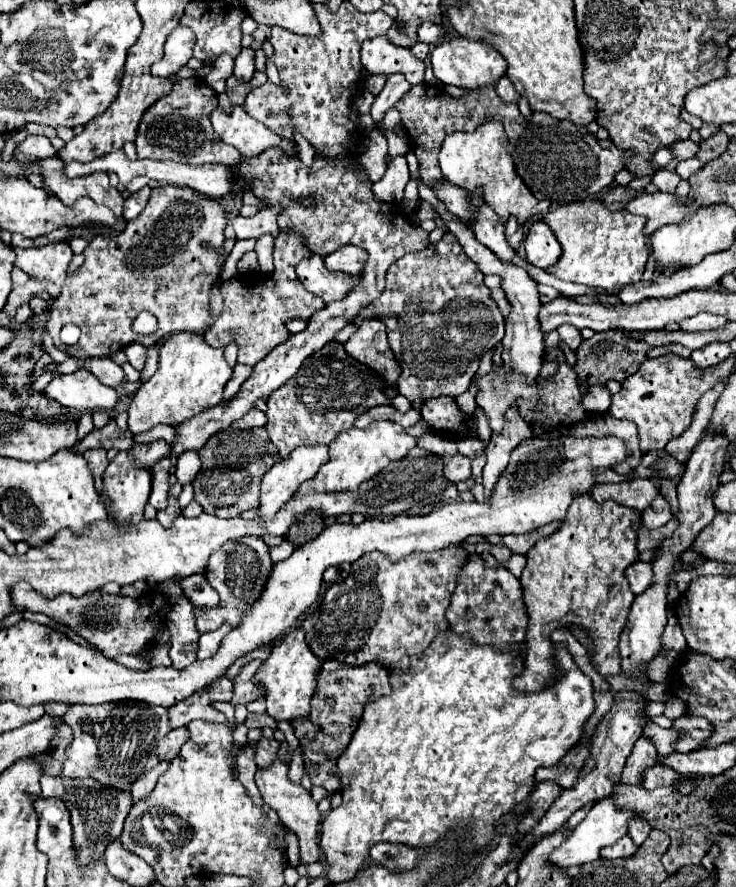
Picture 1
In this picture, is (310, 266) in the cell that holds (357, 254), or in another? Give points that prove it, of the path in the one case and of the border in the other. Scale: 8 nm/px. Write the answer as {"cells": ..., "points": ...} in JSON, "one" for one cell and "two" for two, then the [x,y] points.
{"cells":"two","points":[[324,256],[325,265],[331,271],[341,272],[342,274],[347,274],[348,276],[355,277]]}

